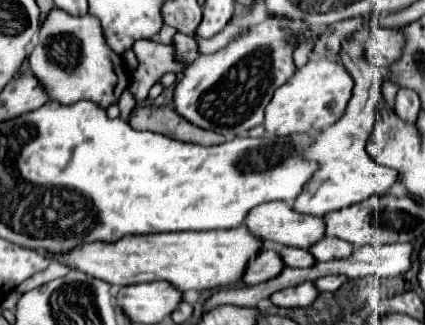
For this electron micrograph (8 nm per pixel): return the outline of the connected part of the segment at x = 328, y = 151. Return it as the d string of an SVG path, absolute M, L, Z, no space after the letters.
M351 36L343 38L341 42L341 62L345 64L345 68L349 70L349 74L355 80L355 88L353 88L353 98L343 114L343 118L329 126L327 130L323 130L319 134L319 138L305 150L303 158L311 160L317 164L317 172L313 174L313 178L305 184L305 190L301 190L299 198L293 200L293 210L297 210L299 214L313 214L313 216L323 216L327 212L333 210L341 210L345 206L357 204L373 194L387 194L389 186L395 184L399 180L397 172L385 166L379 166L367 152L367 140L369 134L373 130L375 120L379 118L379 110L383 108L383 94L381 94L381 84L383 84L383 76L379 72L379 68L371 66L365 60L365 48L361 42L353 40Z

